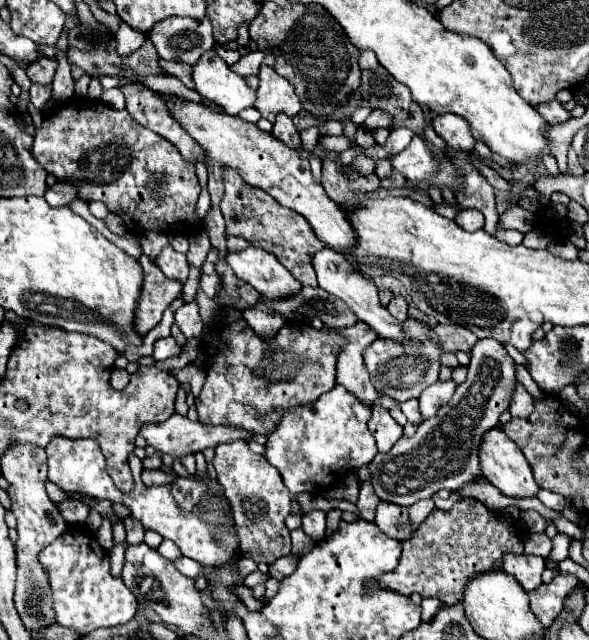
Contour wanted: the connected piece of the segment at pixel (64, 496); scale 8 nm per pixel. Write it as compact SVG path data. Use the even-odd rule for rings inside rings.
M49 480L45 483L47 494L53 502L62 502L69 499L68 493Z

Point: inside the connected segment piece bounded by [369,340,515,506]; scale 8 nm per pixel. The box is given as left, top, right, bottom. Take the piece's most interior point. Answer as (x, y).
(443, 454)

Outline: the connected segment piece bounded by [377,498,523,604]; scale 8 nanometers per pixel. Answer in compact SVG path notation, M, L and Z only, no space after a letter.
M463 498L451 510L435 508L413 538L403 542L399 566L381 576L377 584L405 596L417 592L421 598L439 598L445 604L461 602L465 580L485 570L499 570L501 558L507 552L523 552L522 536L517 535L514 525L517 525L514 521L491 518L485 504L475 498Z

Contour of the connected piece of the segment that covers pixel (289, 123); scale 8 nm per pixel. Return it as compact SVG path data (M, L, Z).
M283 112L277 116L275 120L275 126L273 126L273 132L271 132L275 138L279 138L283 144L287 144L289 148L295 148L301 144L301 138L299 138L299 132L293 124L293 120L289 116L285 116Z

